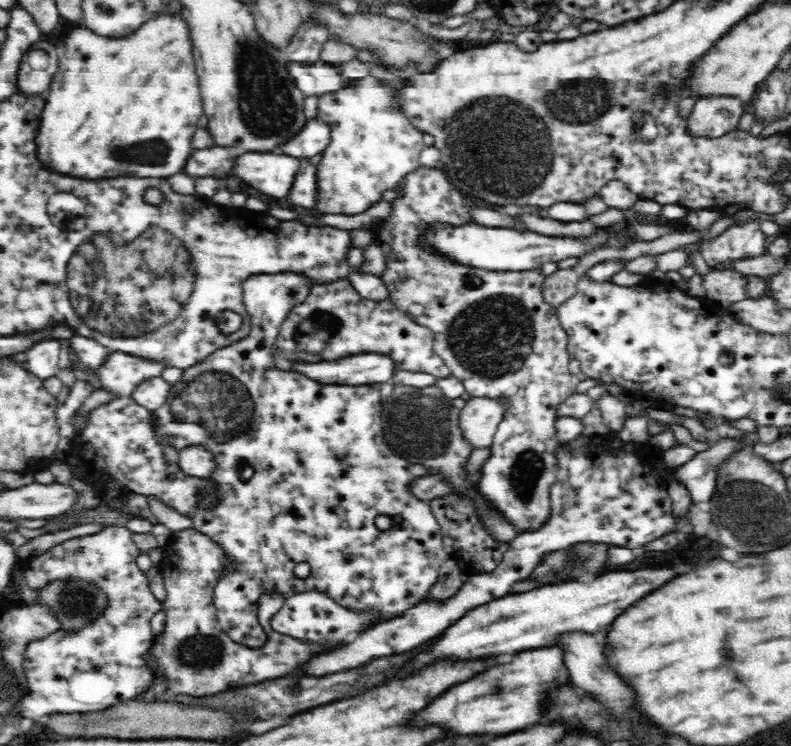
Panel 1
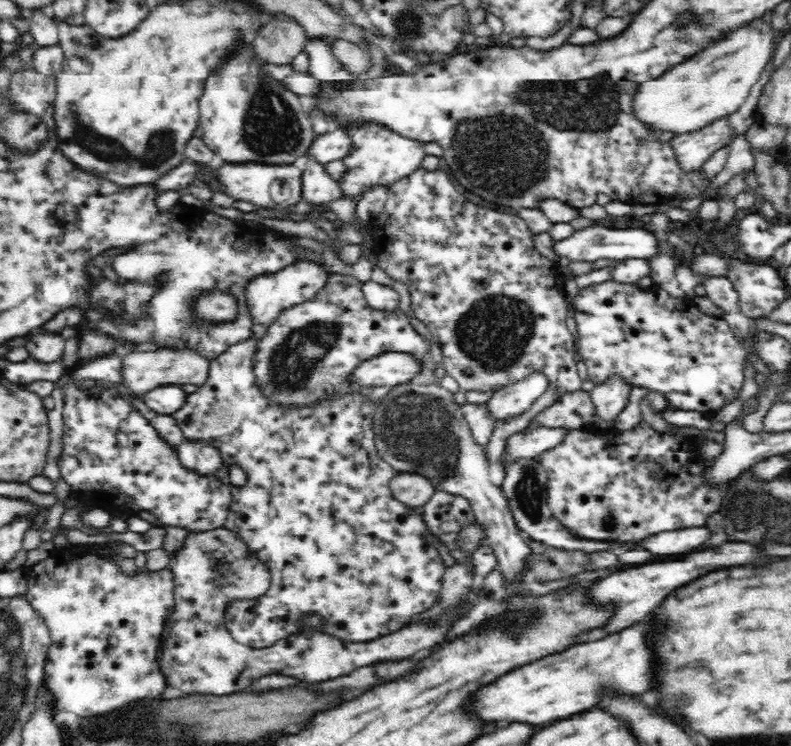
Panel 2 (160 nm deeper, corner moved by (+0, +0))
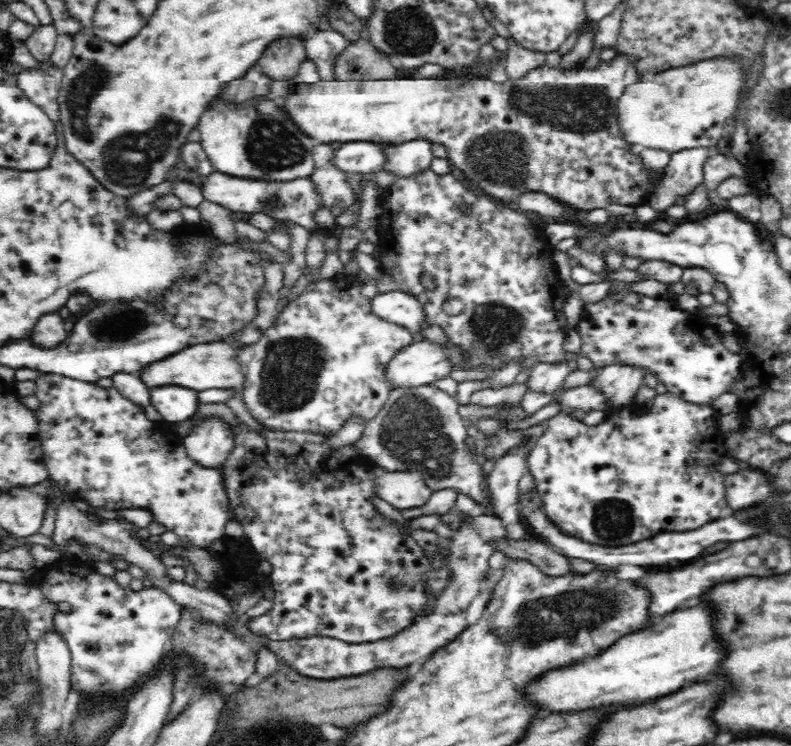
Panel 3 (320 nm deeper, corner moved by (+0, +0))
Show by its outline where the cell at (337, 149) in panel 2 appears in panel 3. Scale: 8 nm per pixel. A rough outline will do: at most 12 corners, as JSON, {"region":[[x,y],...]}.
{"region":[[345,142],[335,165],[365,175],[383,170],[385,147]]}

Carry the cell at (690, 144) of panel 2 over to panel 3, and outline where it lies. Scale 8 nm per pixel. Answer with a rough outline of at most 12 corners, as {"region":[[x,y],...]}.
{"region":[[714,150],[671,154],[654,188],[654,211],[665,213],[703,183]]}

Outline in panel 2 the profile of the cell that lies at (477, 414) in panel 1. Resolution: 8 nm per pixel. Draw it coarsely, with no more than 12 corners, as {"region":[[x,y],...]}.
{"region":[[534,372],[498,389],[488,400],[492,418],[528,411],[546,392],[547,376]]}

